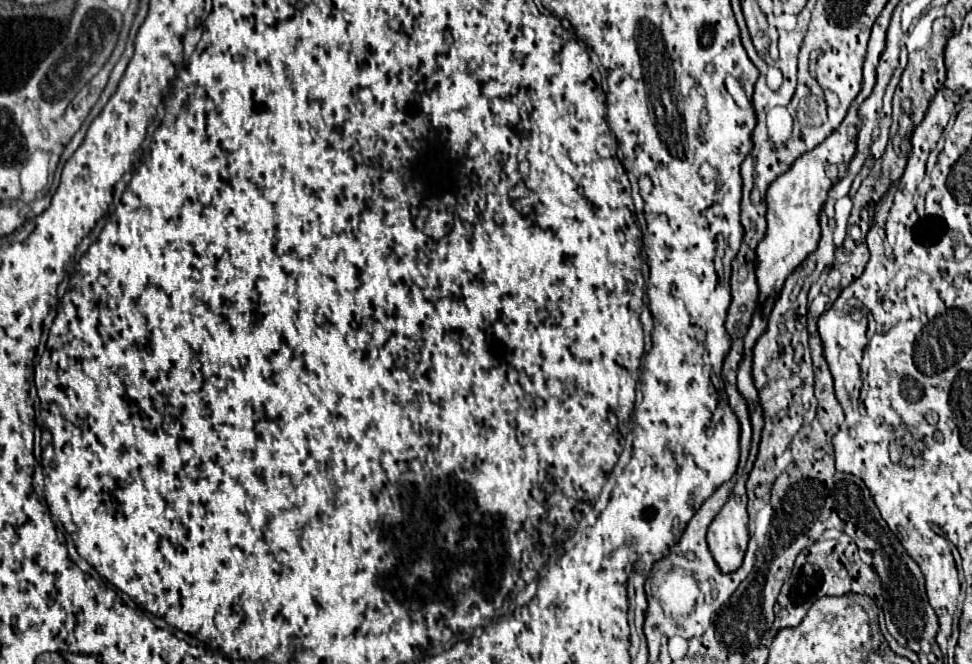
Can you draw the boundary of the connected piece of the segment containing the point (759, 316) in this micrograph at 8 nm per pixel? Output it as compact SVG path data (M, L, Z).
M841 124L831 136L827 136L819 146L815 146L813 150L805 152L801 158L795 160L795 164L785 172L781 174L767 190L765 194L765 202L767 202L767 232L761 240L761 244L757 246L757 266L755 266L755 274L757 274L757 284L759 284L759 304L757 304L757 312L753 314L751 318L751 326L743 338L743 344L745 344L745 350L743 350L743 358L751 358L753 354L753 346L757 342L757 338L765 332L767 328L767 318L769 318L769 312L773 308L773 302L777 300L781 288L783 288L783 282L787 280L787 276L811 254L817 250L817 242L819 242L819 210L827 198L827 192L829 188L841 180L847 172L847 166L851 162L851 158L855 156L855 136L853 136L853 126L849 124Z

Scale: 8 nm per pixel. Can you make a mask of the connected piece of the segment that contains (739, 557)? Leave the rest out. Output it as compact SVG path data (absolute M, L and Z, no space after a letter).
M741 476L707 530L709 550L721 568L721 572L731 574L743 564L743 556L749 542L747 532L747 494L745 494L745 476Z

